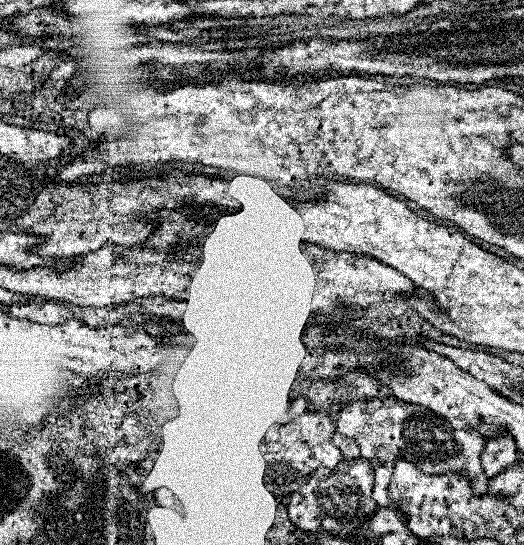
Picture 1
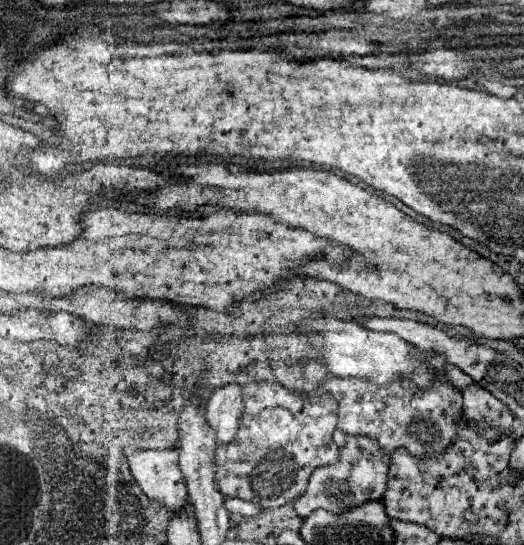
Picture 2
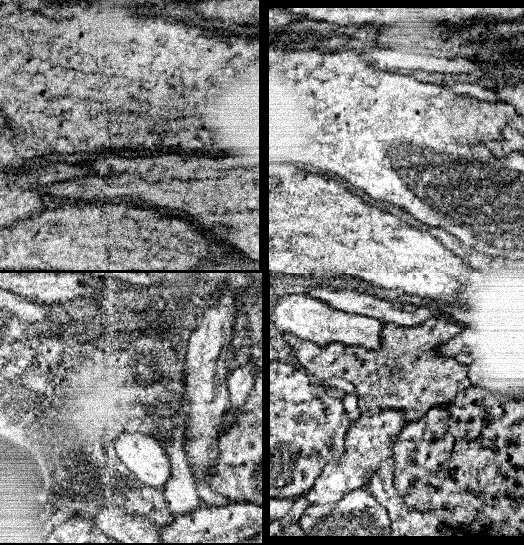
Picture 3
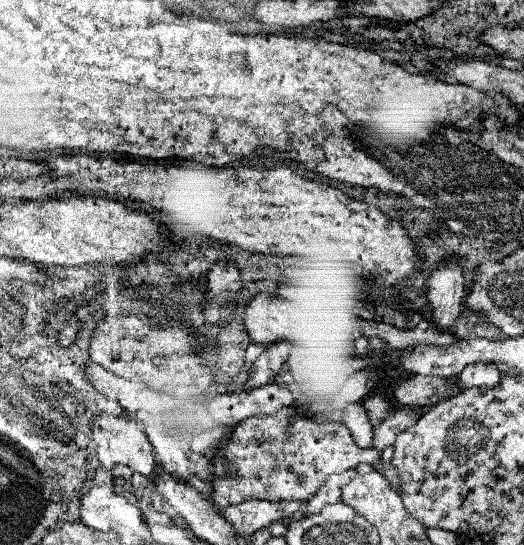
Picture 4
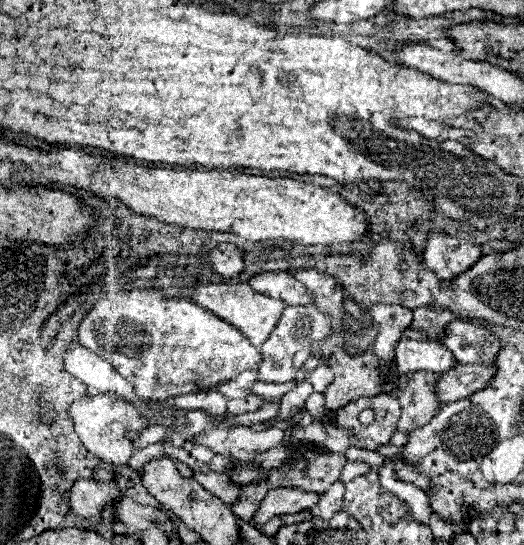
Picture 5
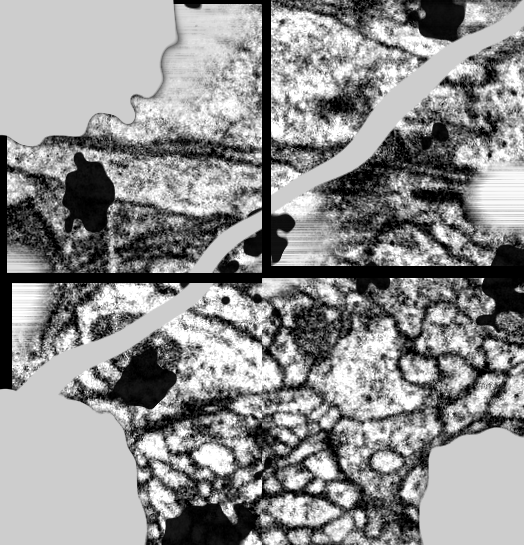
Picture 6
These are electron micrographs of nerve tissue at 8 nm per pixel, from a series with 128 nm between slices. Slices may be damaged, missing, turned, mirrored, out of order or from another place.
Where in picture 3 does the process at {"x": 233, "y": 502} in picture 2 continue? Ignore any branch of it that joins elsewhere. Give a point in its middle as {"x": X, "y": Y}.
{"x": 214, "y": 500}

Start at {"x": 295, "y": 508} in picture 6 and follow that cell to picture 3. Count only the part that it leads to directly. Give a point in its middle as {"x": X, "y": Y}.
{"x": 210, "y": 530}

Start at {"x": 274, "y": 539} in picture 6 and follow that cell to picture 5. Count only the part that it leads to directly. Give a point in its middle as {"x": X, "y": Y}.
{"x": 341, "y": 542}

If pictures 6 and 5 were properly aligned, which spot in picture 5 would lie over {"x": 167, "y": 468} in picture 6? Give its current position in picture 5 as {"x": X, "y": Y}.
{"x": 149, "y": 451}

